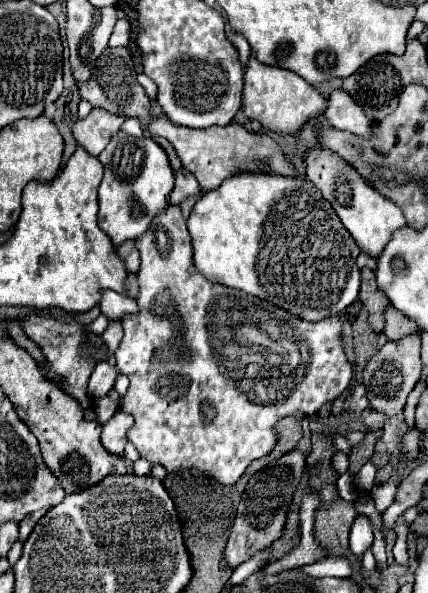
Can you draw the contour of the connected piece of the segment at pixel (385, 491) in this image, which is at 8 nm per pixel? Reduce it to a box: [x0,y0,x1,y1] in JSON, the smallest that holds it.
[370,479,398,514]

